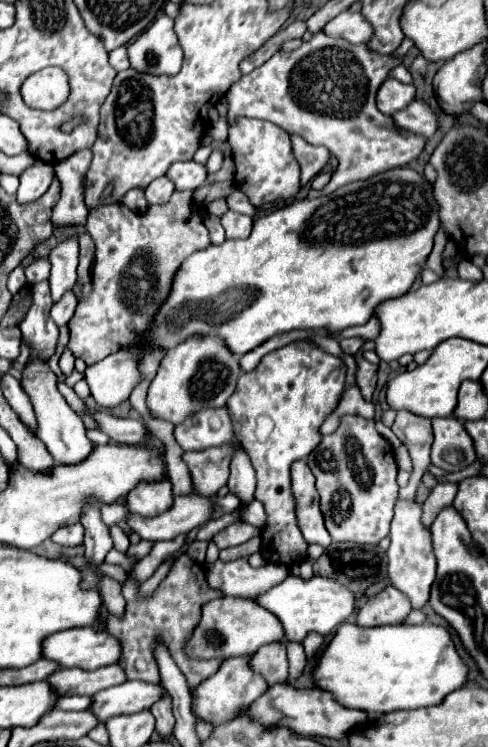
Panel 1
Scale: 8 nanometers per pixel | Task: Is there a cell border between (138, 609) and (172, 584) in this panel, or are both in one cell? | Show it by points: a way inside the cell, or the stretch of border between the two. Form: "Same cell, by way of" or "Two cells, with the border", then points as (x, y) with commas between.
Same cell, by way of (155, 600)

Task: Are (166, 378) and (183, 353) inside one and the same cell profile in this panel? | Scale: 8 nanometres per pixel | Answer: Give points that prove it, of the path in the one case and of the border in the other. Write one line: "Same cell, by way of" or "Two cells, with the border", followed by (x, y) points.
Same cell, by way of (175, 365)

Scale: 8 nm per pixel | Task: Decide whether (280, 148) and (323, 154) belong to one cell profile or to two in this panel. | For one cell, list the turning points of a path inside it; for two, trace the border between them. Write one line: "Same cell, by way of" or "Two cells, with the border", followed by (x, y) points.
Two cells, with the border (291, 135), (290, 140), (292, 152), (294, 158), (296, 158), (298, 164), (300, 165), (300, 180), (302, 185)

